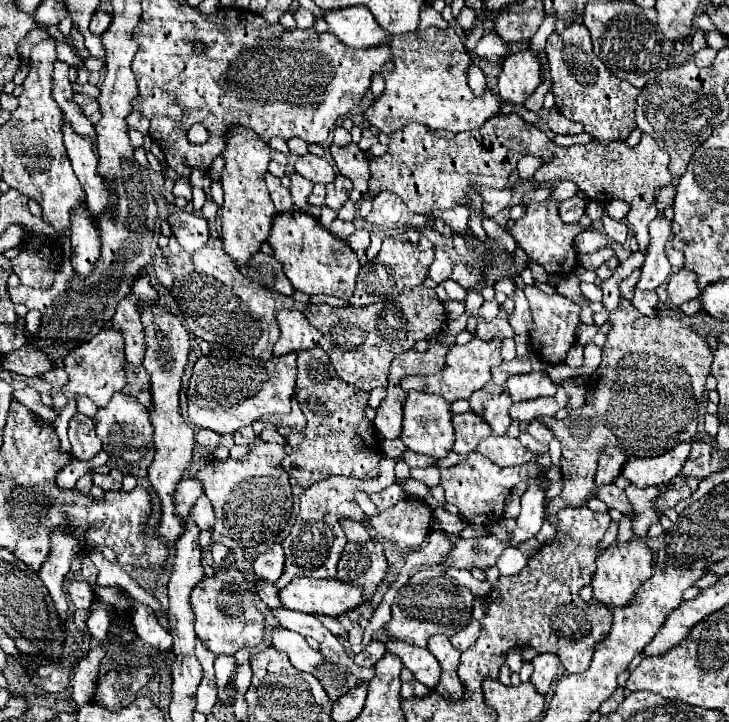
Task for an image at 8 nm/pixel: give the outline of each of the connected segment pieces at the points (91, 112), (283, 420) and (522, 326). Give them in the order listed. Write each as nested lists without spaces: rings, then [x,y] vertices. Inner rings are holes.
[[[75,93],[75,95],[73,95],[73,99],[75,99],[75,103],[83,109],[83,113],[91,119],[91,123],[93,123],[93,125],[97,125],[97,123],[99,123],[99,119],[101,119],[97,99],[93,99],[93,97],[85,95],[85,93]]]
[[[291,401],[291,413],[287,413],[287,415],[275,415],[271,421],[275,425],[291,425],[295,429],[303,429],[303,425],[305,425],[305,417],[303,417],[297,401]]]
[[[515,287],[515,311],[509,317],[509,323],[511,323],[511,327],[513,327],[513,331],[517,335],[519,333],[529,333],[531,327],[533,327],[529,303],[527,303],[527,299],[525,299],[525,295],[523,295],[523,291],[519,287]]]

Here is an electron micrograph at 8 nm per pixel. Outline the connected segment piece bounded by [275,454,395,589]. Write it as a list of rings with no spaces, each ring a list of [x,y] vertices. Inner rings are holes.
[[[382,454],[380,460],[380,477],[375,481],[357,481],[351,477],[329,477],[313,484],[307,491],[300,495],[300,509],[293,523],[291,533],[283,541],[285,549],[285,571],[281,579],[275,583],[277,589],[283,589],[293,577],[315,577],[315,579],[333,579],[337,575],[337,561],[341,557],[341,551],[347,543],[345,531],[341,521],[343,519],[355,519],[363,521],[365,513],[359,509],[359,505],[353,499],[353,493],[357,489],[363,489],[366,493],[379,492],[395,483],[395,459]]]

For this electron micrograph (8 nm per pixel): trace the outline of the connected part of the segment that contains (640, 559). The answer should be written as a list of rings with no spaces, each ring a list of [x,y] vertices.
[[[615,541],[615,543],[611,543],[605,549],[605,553],[597,557],[597,569],[595,569],[595,575],[591,581],[593,597],[609,609],[627,607],[627,603],[631,603],[631,599],[635,599],[643,581],[647,581],[647,577],[653,573],[651,559],[653,559],[653,555],[645,541],[627,541],[627,543]]]

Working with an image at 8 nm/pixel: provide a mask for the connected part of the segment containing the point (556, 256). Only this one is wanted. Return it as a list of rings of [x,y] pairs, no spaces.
[[[547,199],[547,201],[531,201],[527,205],[527,213],[525,217],[515,221],[515,227],[509,229],[511,235],[515,237],[515,241],[525,249],[525,253],[529,255],[529,259],[541,263],[545,267],[547,273],[553,275],[569,275],[575,267],[575,249],[573,249],[573,239],[575,235],[581,231],[579,224],[563,223],[559,219],[559,203],[555,199]]]

